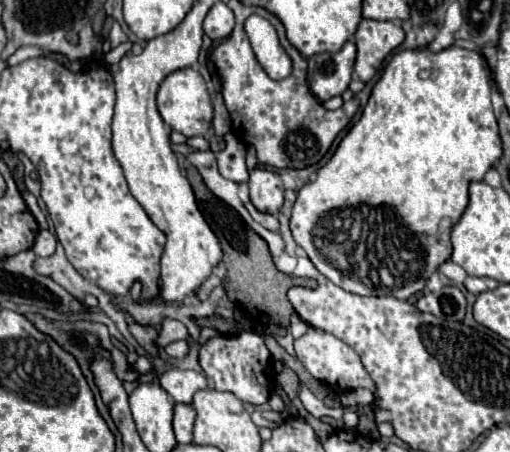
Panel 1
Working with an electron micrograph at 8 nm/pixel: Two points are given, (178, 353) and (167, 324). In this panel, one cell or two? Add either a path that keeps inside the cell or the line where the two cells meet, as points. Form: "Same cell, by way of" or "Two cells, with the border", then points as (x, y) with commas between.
Two cells, with the border (165, 348), (167, 345), (169, 345), (169, 343), (173, 343), (173, 341), (189, 340)

